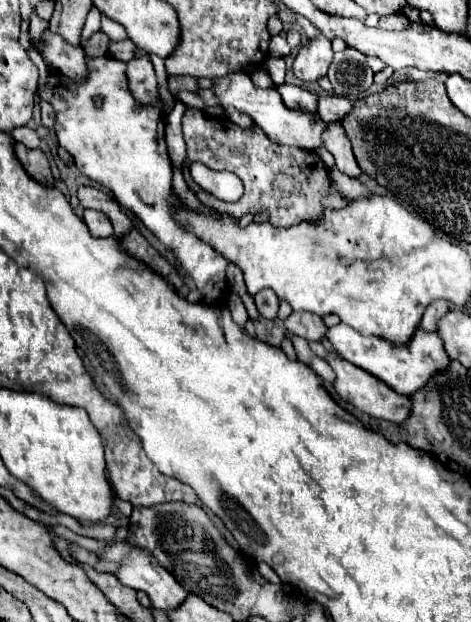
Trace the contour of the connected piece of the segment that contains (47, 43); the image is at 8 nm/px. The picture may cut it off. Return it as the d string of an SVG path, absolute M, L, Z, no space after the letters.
M44 30L42 36L36 40L32 38L28 32L20 34L20 44L24 48L36 48L38 54L42 56L42 60L52 66L58 68L64 76L80 82L86 76L86 58L82 48L70 46L68 42L64 42L64 38L60 38L60 34L52 34L50 30Z

